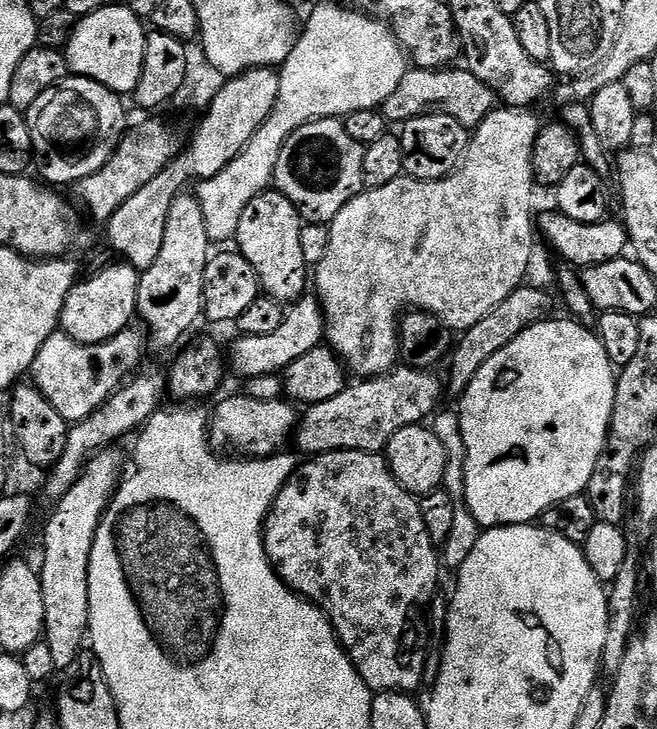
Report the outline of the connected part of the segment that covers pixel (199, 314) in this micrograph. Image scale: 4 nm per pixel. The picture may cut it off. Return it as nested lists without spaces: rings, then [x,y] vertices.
[[[181,194],[174,198],[174,206],[170,206],[170,215],[166,218],[166,235],[162,241],[162,251],[154,266],[143,269],[138,286],[139,319],[146,325],[146,336],[156,348],[172,348],[199,320],[204,316],[204,279],[210,255],[210,241],[206,234],[206,218],[202,215],[202,206],[194,194]]]

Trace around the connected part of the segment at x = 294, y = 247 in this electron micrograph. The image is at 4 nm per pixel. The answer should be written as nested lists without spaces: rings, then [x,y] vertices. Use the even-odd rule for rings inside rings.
[[[269,190],[258,194],[246,210],[242,210],[242,219],[234,237],[235,247],[254,266],[254,272],[260,279],[263,295],[272,296],[279,304],[291,305],[305,295],[310,288],[310,265],[302,255],[302,219],[294,202],[281,192]]]

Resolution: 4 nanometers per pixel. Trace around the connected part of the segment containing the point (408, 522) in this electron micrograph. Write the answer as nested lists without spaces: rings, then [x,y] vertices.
[[[342,450],[305,459],[268,512],[264,549],[285,584],[325,612],[344,652],[373,693],[415,693],[429,667],[424,611],[436,596],[442,560],[422,522],[420,500],[396,480],[383,455]]]

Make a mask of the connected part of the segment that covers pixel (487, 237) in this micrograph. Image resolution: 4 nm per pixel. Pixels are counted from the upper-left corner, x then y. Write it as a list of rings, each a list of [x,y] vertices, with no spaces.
[[[497,107],[471,133],[468,152],[460,162],[460,167],[441,180],[416,180],[412,176],[400,176],[394,182],[386,182],[386,186],[378,186],[359,192],[354,199],[346,202],[342,210],[333,218],[329,227],[330,246],[326,246],[326,258],[315,265],[314,292],[324,309],[327,343],[336,351],[336,355],[357,377],[371,378],[385,376],[397,367],[400,355],[400,321],[402,314],[409,310],[428,312],[439,318],[443,324],[457,333],[463,334],[474,322],[482,322],[498,302],[506,302],[515,288],[525,283],[524,275],[532,264],[532,232],[534,236],[534,212],[532,216],[532,155],[534,142],[542,127],[542,120],[535,116],[532,108]]]

